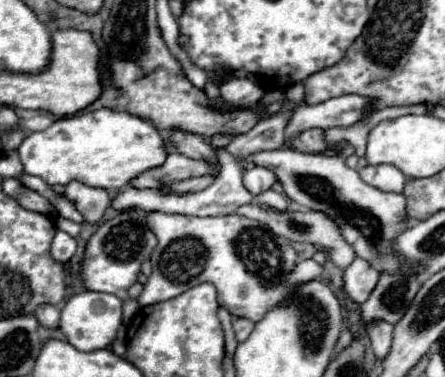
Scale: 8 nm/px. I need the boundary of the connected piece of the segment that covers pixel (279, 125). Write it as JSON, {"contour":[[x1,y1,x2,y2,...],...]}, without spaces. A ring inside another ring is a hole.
{"contour":[[289,112,273,114,261,118,247,134,239,134,231,140,227,150,237,158,243,160,245,156,259,152,259,150,275,150,284,143,285,124,289,120]]}

